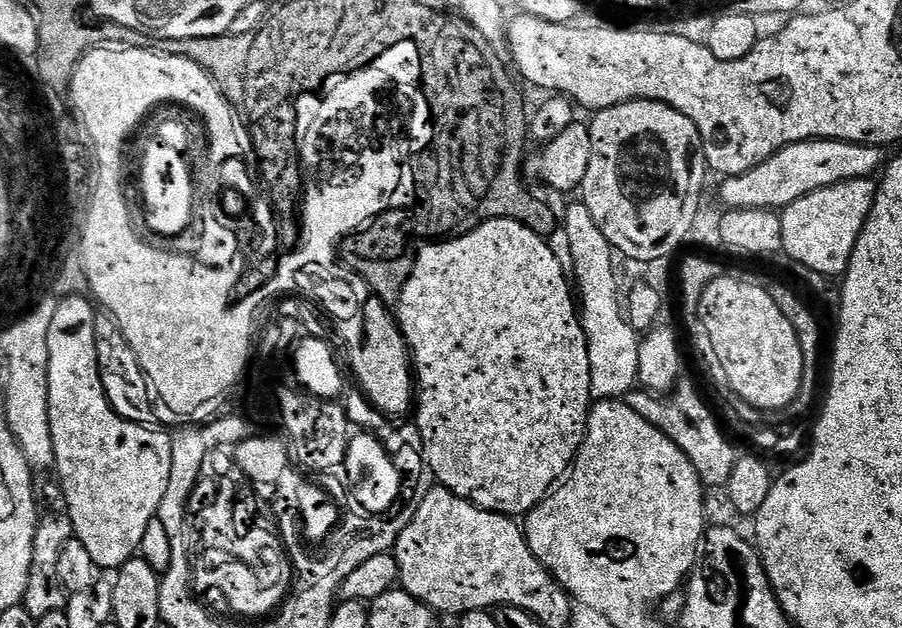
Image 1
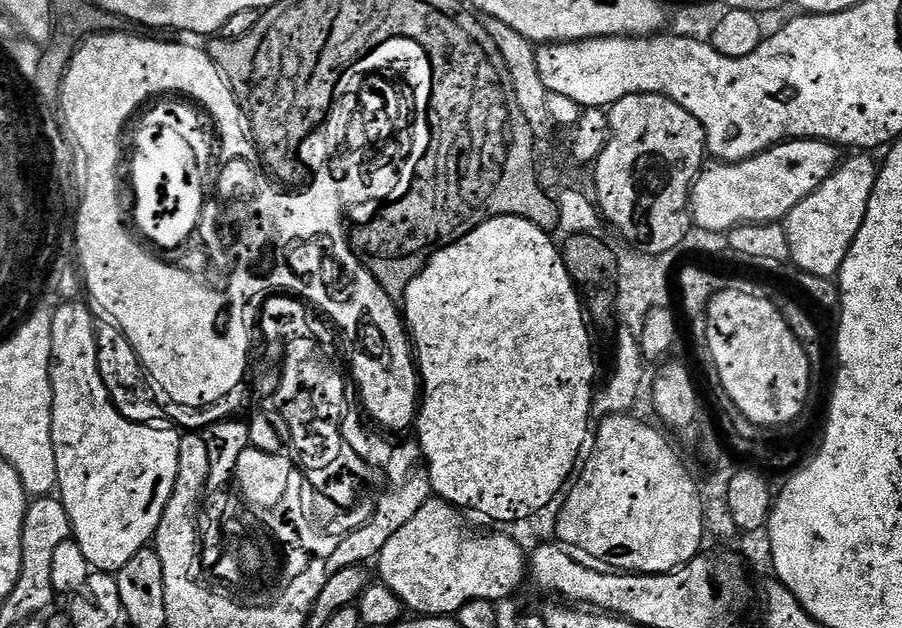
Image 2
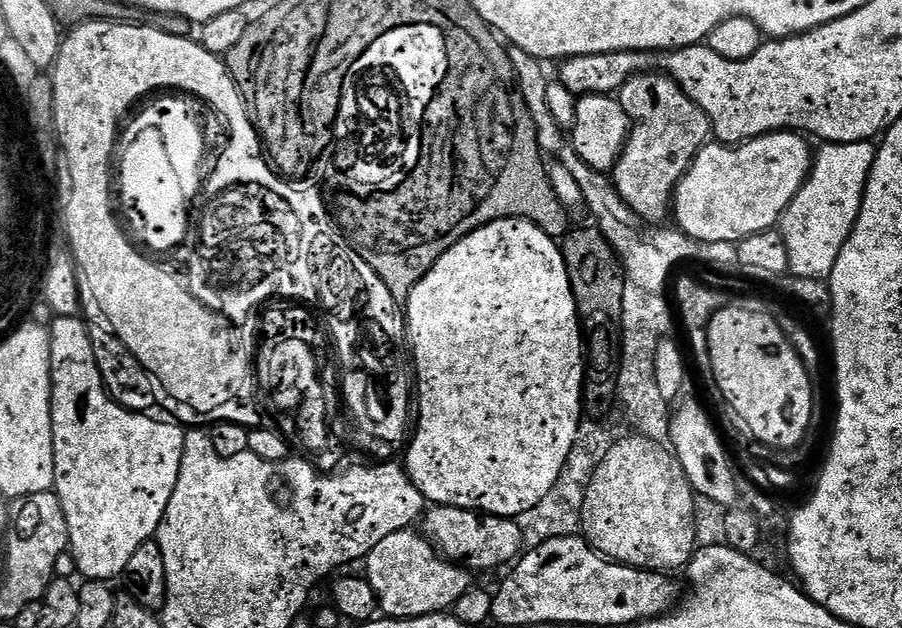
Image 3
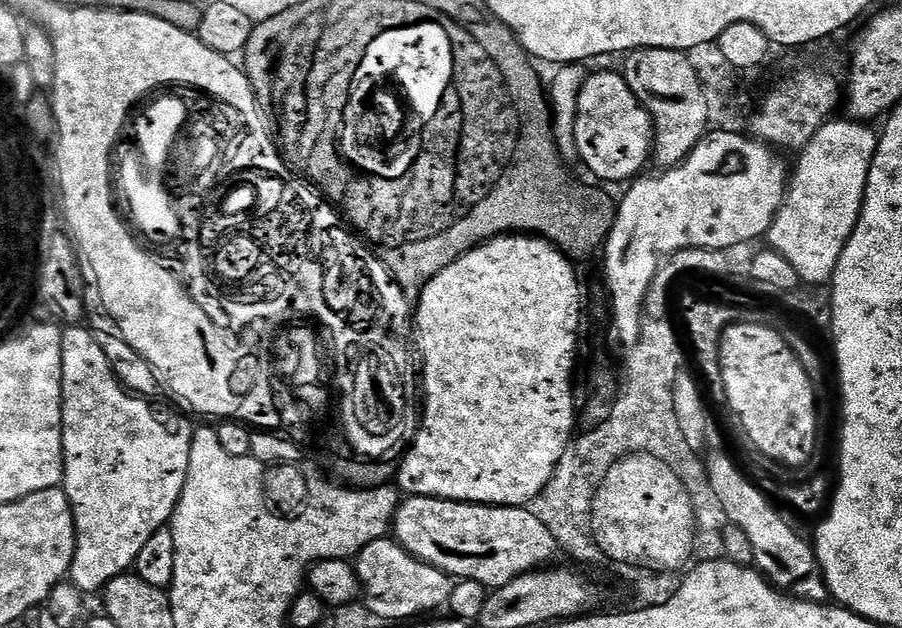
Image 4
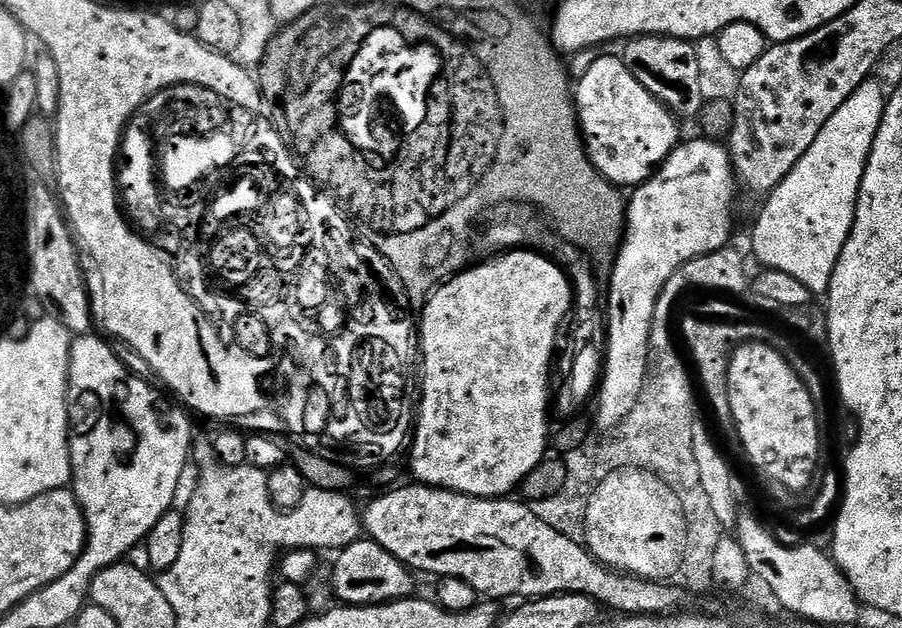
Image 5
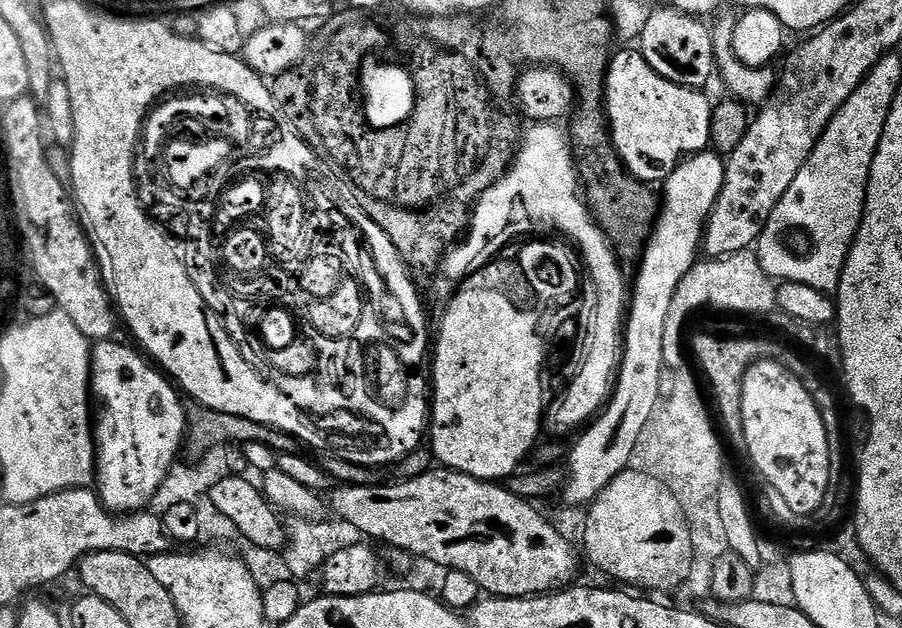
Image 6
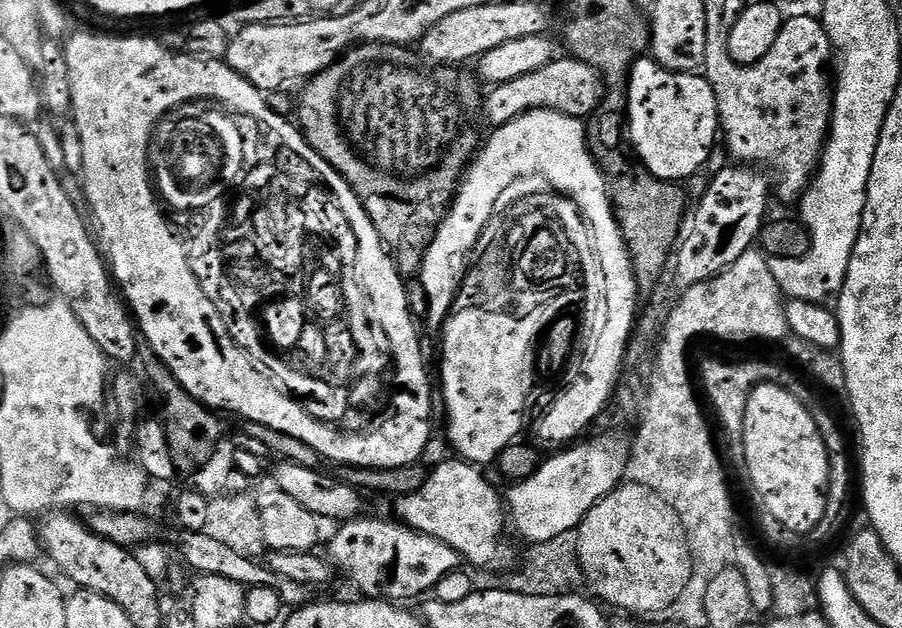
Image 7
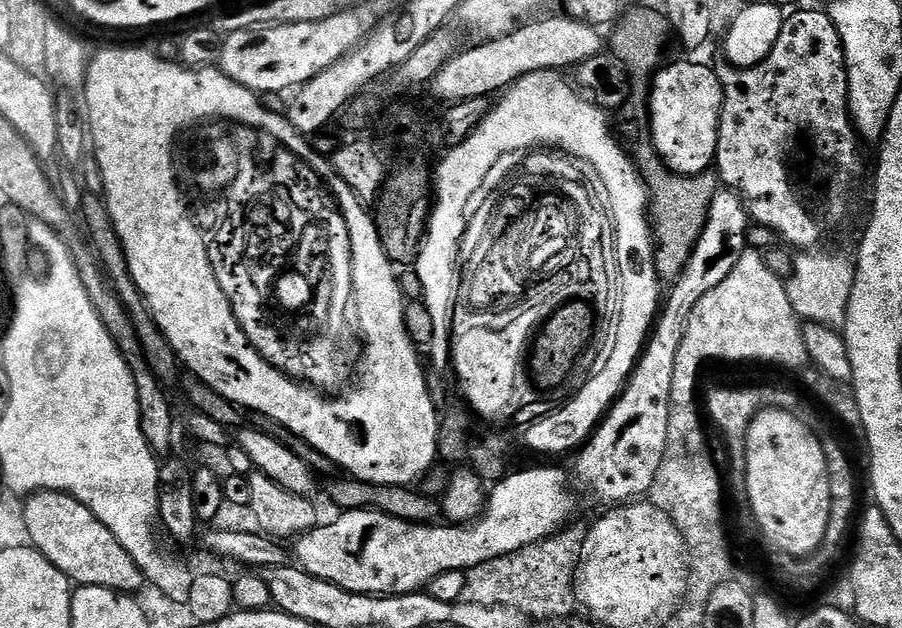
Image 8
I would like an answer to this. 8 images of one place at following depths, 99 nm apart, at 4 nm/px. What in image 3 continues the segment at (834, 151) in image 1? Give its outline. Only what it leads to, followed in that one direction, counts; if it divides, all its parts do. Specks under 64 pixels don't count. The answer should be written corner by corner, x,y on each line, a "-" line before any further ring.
791,130
768,132
744,144
731,145
709,142
700,149
688,172
680,179
674,197
674,220
680,223
679,231
702,243
728,242
734,245
750,234
773,231
784,216
784,211
794,202
798,190
808,181
812,170
813,149
803,135

